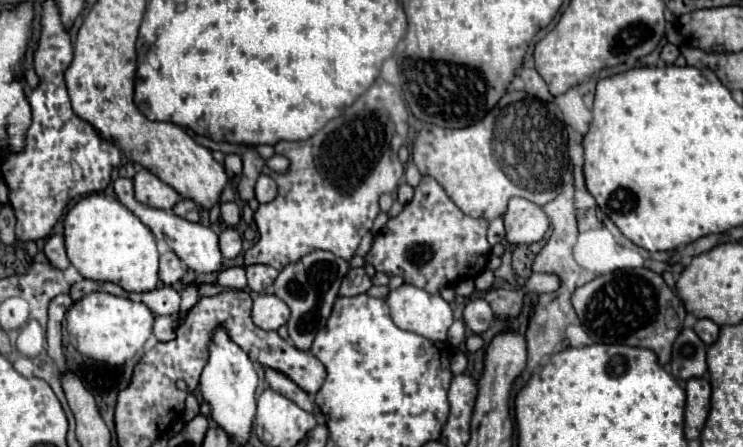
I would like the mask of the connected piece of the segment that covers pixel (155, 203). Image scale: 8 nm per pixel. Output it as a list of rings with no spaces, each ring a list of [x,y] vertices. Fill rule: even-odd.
[[[142,168],[140,172],[136,172],[134,176],[134,192],[136,192],[136,200],[140,200],[142,204],[150,206],[150,208],[160,208],[160,210],[172,210],[174,204],[178,202],[178,192],[164,184],[158,176],[154,176],[150,170]]]

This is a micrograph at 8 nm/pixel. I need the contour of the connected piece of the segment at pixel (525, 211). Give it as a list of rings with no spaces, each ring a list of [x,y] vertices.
[[[512,198],[502,216],[506,240],[510,244],[532,244],[544,238],[548,230],[548,216],[530,200]]]

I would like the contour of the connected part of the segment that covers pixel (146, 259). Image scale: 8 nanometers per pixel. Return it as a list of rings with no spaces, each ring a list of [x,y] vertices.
[[[103,192],[78,200],[64,218],[64,240],[70,264],[90,280],[114,282],[128,292],[150,292],[158,284],[158,250],[148,226],[124,204]]]

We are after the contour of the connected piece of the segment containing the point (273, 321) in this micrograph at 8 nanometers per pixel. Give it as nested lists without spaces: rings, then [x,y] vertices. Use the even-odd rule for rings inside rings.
[[[256,294],[252,304],[252,320],[262,330],[278,330],[288,322],[288,306],[274,294]]]

